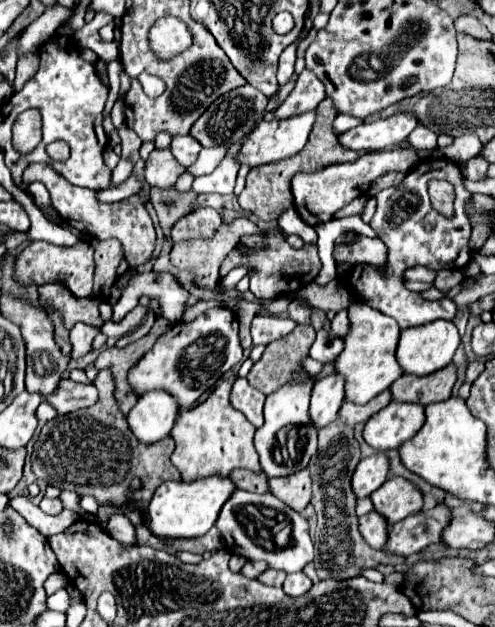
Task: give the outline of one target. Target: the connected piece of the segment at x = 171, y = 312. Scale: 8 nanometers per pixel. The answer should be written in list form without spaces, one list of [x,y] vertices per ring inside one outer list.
[[[166,271],[136,273],[122,289],[120,299],[114,303],[114,321],[124,319],[124,315],[138,305],[138,299],[142,295],[158,297],[160,315],[166,317],[170,323],[180,321],[186,309],[186,303],[192,297],[192,293],[184,289],[182,283],[172,273],[166,273]]]

